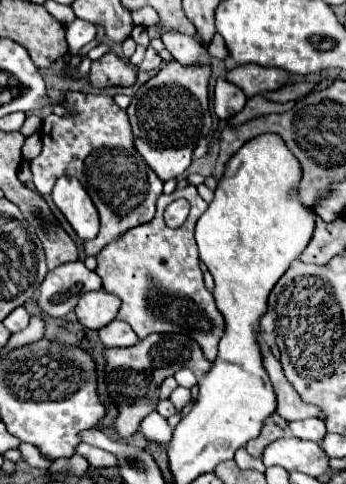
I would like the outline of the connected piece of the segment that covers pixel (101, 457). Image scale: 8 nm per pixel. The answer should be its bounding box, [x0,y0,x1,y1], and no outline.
[76,443,116,467]

